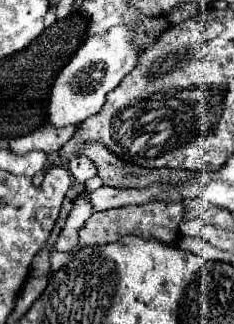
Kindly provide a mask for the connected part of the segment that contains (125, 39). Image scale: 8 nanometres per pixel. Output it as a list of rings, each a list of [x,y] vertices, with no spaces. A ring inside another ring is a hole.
[[[114,26],[104,36],[86,36],[52,84],[48,98],[48,122],[56,128],[64,128],[70,124],[80,124],[98,114],[104,106],[106,94],[114,90],[138,64],[140,52],[140,48],[132,46],[132,32],[128,26]]]

